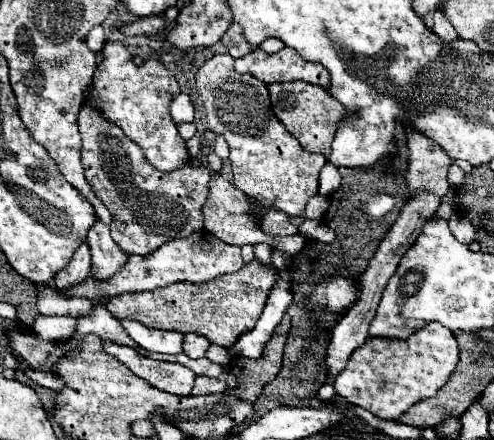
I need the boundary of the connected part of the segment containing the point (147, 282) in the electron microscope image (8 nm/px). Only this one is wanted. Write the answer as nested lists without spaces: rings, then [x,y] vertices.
[[[195,232],[189,238],[181,238],[181,240],[171,240],[163,246],[159,246],[155,252],[147,254],[147,256],[129,256],[129,260],[123,264],[123,268],[119,268],[109,280],[105,282],[97,282],[95,278],[87,278],[71,288],[59,290],[53,284],[47,282],[39,282],[35,284],[37,290],[45,290],[47,286],[53,288],[53,292],[65,296],[65,298],[89,298],[89,300],[103,300],[103,298],[111,298],[115,294],[123,294],[123,292],[145,292],[145,290],[155,290],[167,284],[177,284],[177,282],[191,282],[191,284],[199,284],[199,282],[209,282],[219,274],[229,274],[229,272],[237,272],[243,266],[243,258],[241,258],[241,248],[225,244],[223,240],[215,238],[213,234],[203,232]]]

